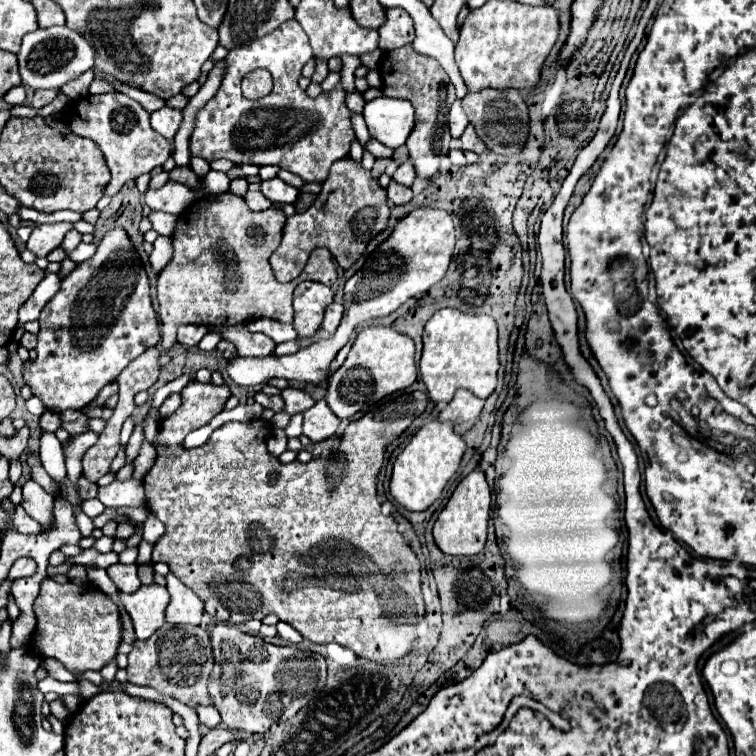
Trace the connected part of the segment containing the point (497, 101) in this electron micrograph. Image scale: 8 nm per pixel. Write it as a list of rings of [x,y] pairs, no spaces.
[[[488,88],[482,92],[468,92],[462,100],[462,108],[488,150],[504,156],[518,156],[522,152],[528,140],[528,106],[518,90]]]

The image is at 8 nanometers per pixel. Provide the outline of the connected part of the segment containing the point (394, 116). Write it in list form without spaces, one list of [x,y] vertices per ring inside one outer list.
[[[382,96],[364,106],[364,120],[374,140],[398,148],[406,144],[406,138],[414,128],[414,108],[408,100]]]

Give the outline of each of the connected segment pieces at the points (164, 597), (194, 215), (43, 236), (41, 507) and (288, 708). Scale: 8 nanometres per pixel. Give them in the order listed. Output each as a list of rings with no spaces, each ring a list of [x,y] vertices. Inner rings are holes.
[[[158,584],[140,586],[134,594],[120,592],[120,602],[134,622],[134,632],[138,640],[150,638],[164,624],[164,610],[168,606],[168,590]]]
[[[232,192],[204,196],[194,202],[190,210],[180,214],[172,234],[174,256],[156,282],[164,350],[174,346],[176,330],[182,324],[236,326],[252,318],[292,324],[292,292],[300,282],[312,280],[326,286],[336,282],[336,264],[328,248],[312,250],[306,268],[296,280],[288,284],[274,280],[268,260],[280,246],[284,224],[286,214],[278,206],[264,212],[252,212],[246,202]]]
[[[70,222],[36,226],[34,232],[30,234],[30,240],[26,242],[26,248],[30,252],[34,252],[36,256],[48,256],[54,248],[58,248],[62,244],[68,230],[72,230]]]
[[[28,480],[24,484],[24,500],[22,500],[22,508],[42,526],[42,532],[48,530],[48,526],[52,524],[52,508],[54,508],[54,496],[48,494],[40,484],[36,484],[34,480]]]
[[[226,624],[212,628],[210,642],[214,670],[208,678],[208,694],[228,728],[240,728],[250,734],[266,732],[274,722],[290,720],[326,686],[326,660],[322,654],[298,646],[268,644],[260,636],[244,634]]]

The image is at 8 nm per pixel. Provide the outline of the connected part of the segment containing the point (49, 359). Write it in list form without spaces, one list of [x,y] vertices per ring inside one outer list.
[[[122,228],[104,234],[96,254],[78,264],[40,312],[36,360],[24,364],[24,380],[48,410],[82,410],[142,352],[160,342],[144,264]]]

